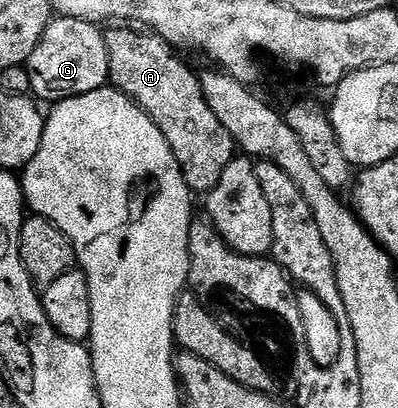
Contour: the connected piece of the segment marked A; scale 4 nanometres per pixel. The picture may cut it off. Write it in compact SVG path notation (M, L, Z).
M110 27L105 30L106 46L108 47L108 67L110 68L109 84L119 89L124 95L131 97L142 110L160 127L164 139L172 147L172 151L178 160L178 166L186 180L186 186L191 194L209 194L220 183L220 175L224 175L224 167L232 163L236 156L236 146L232 135L224 128L224 123L212 115L212 107L204 99L202 82L199 74L193 73L184 62L174 46L170 45L162 37L153 31L139 31L134 27Z

